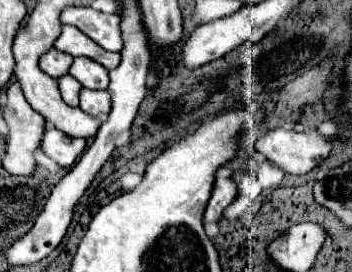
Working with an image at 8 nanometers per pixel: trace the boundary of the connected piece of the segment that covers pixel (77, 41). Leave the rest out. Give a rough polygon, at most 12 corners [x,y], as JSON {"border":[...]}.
{"border":[[63,25],[55,49],[73,57],[89,57],[107,69],[121,63],[111,53],[83,37],[73,25]]}

